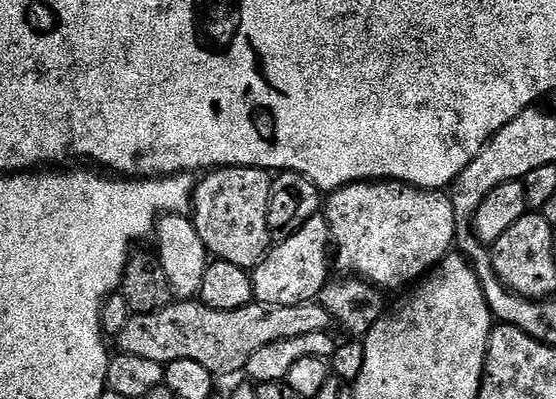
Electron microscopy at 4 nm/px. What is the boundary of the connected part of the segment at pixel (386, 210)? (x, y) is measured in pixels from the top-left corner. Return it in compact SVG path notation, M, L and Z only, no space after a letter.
M366 181L339 187L328 196L323 214L329 223L336 266L338 263L345 270L342 272L346 276L365 279L386 292L416 284L438 263L444 261L445 256L454 250L459 239L459 220L453 208L452 198L444 190L427 191L423 187L413 187L410 183Z

